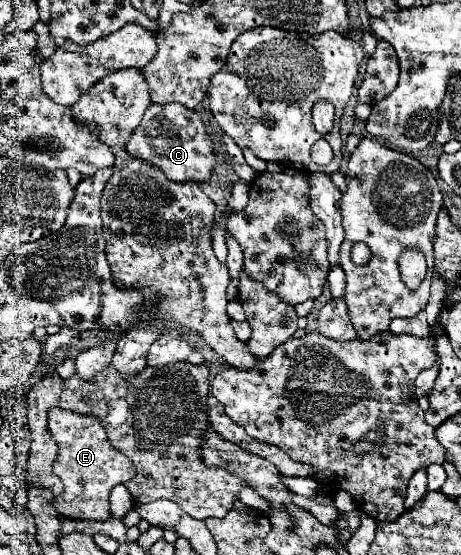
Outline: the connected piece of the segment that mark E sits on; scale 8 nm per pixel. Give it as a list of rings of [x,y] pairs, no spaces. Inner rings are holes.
[[[64,408],[48,410],[48,430],[58,442],[58,458],[54,462],[54,474],[60,476],[64,492],[54,498],[54,508],[64,518],[78,520],[106,520],[110,516],[110,492],[114,486],[130,480],[136,470],[134,464],[112,448],[102,424],[92,416],[80,416]]]

